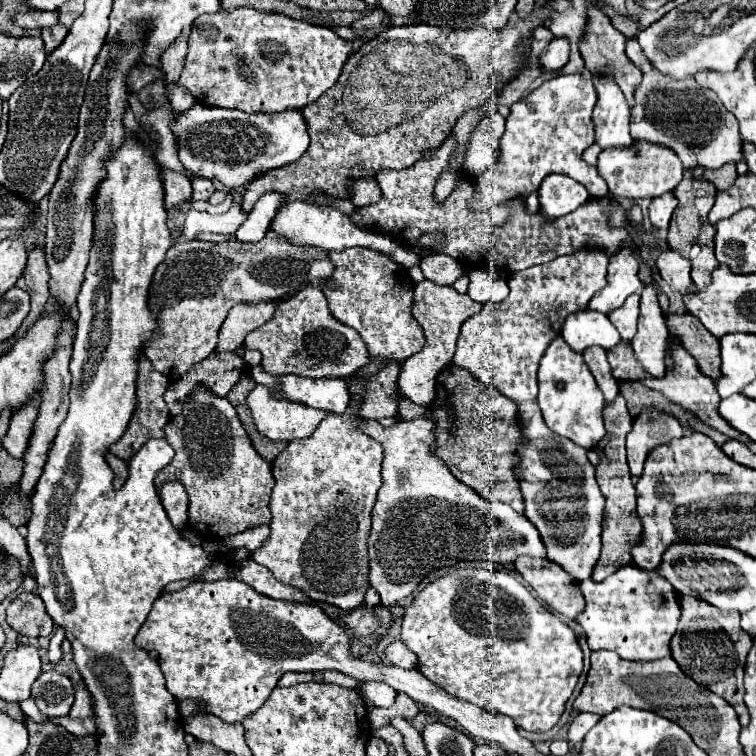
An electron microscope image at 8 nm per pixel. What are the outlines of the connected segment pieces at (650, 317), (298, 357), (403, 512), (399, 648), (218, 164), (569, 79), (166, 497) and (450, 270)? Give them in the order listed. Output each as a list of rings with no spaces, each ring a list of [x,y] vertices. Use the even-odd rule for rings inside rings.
[[[642,290],[638,332],[630,344],[634,358],[652,378],[664,378],[666,374],[662,360],[664,338],[668,338],[668,328],[664,324],[664,316],[660,314],[656,294],[652,294],[652,290]]]
[[[308,284],[296,296],[286,298],[274,312],[274,318],[262,328],[252,330],[244,342],[246,348],[262,352],[262,368],[268,374],[296,374],[304,378],[348,378],[370,360],[362,336],[338,322],[326,304],[326,296],[318,284]]]
[[[360,418],[358,426],[384,448],[382,486],[372,508],[372,532],[368,538],[370,586],[380,594],[382,606],[392,606],[412,594],[432,570],[462,560],[510,564],[524,554],[546,558],[540,532],[530,520],[516,514],[508,504],[490,504],[454,478],[444,462],[438,462],[432,454],[432,420],[402,420],[402,432],[392,432],[378,420],[364,418]]]
[[[392,642],[386,648],[386,658],[400,668],[416,668],[416,662],[418,662],[416,654],[410,652],[402,642]]]
[[[196,104],[186,114],[174,118],[172,132],[178,138],[178,156],[184,168],[204,178],[216,176],[228,188],[246,187],[258,172],[268,172],[298,160],[310,144],[306,118],[300,110],[246,114]]]
[[[566,74],[558,76],[552,80],[546,80],[540,88],[532,90],[526,98],[514,104],[512,114],[506,118],[506,132],[500,138],[500,154],[498,154],[498,164],[496,164],[496,176],[482,178],[482,188],[472,200],[472,210],[488,210],[496,206],[498,202],[504,202],[512,196],[528,196],[532,190],[536,190],[546,174],[558,172],[558,174],[568,174],[570,178],[578,180],[580,184],[586,186],[590,196],[600,196],[608,194],[608,188],[604,186],[604,180],[598,176],[596,168],[590,168],[588,164],[582,162],[580,154],[584,148],[594,144],[594,124],[592,124],[592,110],[596,106],[598,94],[592,82],[590,74]]]
[[[178,480],[166,482],[158,488],[158,496],[162,500],[162,506],[170,522],[176,528],[184,528],[188,522],[188,496],[186,496],[184,486]]]
[[[446,254],[424,256],[420,262],[420,268],[422,268],[424,278],[432,280],[434,284],[444,284],[444,286],[452,286],[460,276],[464,276],[464,268],[460,266],[460,262],[456,262],[454,258]]]

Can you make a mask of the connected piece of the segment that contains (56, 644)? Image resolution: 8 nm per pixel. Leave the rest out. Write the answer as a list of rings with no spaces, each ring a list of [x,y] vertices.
[[[58,627],[54,635],[50,639],[49,647],[47,649],[48,659],[52,663],[57,663],[62,656],[61,643],[65,639],[65,630]]]

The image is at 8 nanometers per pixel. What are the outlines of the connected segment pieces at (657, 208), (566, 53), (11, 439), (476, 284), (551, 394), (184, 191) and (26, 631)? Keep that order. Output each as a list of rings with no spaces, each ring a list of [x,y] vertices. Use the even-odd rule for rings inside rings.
[[[672,192],[652,200],[652,204],[650,204],[650,222],[652,222],[654,230],[666,230],[668,228],[668,222],[672,218],[672,212],[676,210],[676,206],[678,206],[678,200]]]
[[[554,38],[548,48],[540,56],[540,64],[544,70],[558,70],[570,58],[570,40],[568,38]]]
[[[28,402],[26,406],[22,406],[16,412],[12,412],[8,432],[6,432],[4,440],[2,440],[2,448],[10,456],[16,456],[16,458],[24,456],[24,450],[28,446],[28,438],[32,434],[34,418],[38,414],[38,406],[30,406],[30,404],[34,404],[34,402]]]
[[[489,265],[480,270],[468,272],[470,284],[468,294],[476,302],[500,302],[508,296],[508,274],[506,270],[500,270],[494,265]]]
[[[558,336],[546,350],[538,368],[538,406],[542,410],[544,422],[556,434],[570,438],[582,448],[594,448],[600,438],[604,438],[604,422],[602,422],[602,406],[604,396],[588,370],[582,354],[572,352],[566,346],[564,338]]]
[[[162,168],[164,174],[164,190],[166,190],[166,210],[172,210],[176,206],[184,206],[192,200],[192,184],[182,174],[174,174]]]
[[[36,594],[16,596],[6,610],[6,622],[22,636],[50,636],[54,622],[46,612],[46,606]]]

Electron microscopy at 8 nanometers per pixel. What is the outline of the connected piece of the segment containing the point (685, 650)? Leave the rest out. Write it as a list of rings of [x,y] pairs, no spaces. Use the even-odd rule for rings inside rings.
[[[692,596],[680,598],[682,618],[680,618],[680,626],[672,638],[672,658],[676,658],[676,662],[684,670],[684,674],[688,674],[694,682],[698,682],[700,686],[706,686],[714,694],[722,696],[736,710],[740,724],[746,726],[748,710],[742,700],[742,696],[744,696],[742,676],[744,676],[744,662],[748,656],[748,650],[752,648],[752,636],[740,628],[738,612],[724,612],[724,610],[716,610],[710,614],[708,622],[712,626],[690,624],[694,628],[704,628],[704,630],[686,630],[686,622],[690,622],[686,604],[708,604],[708,602],[700,602],[698,598],[692,598]]]

